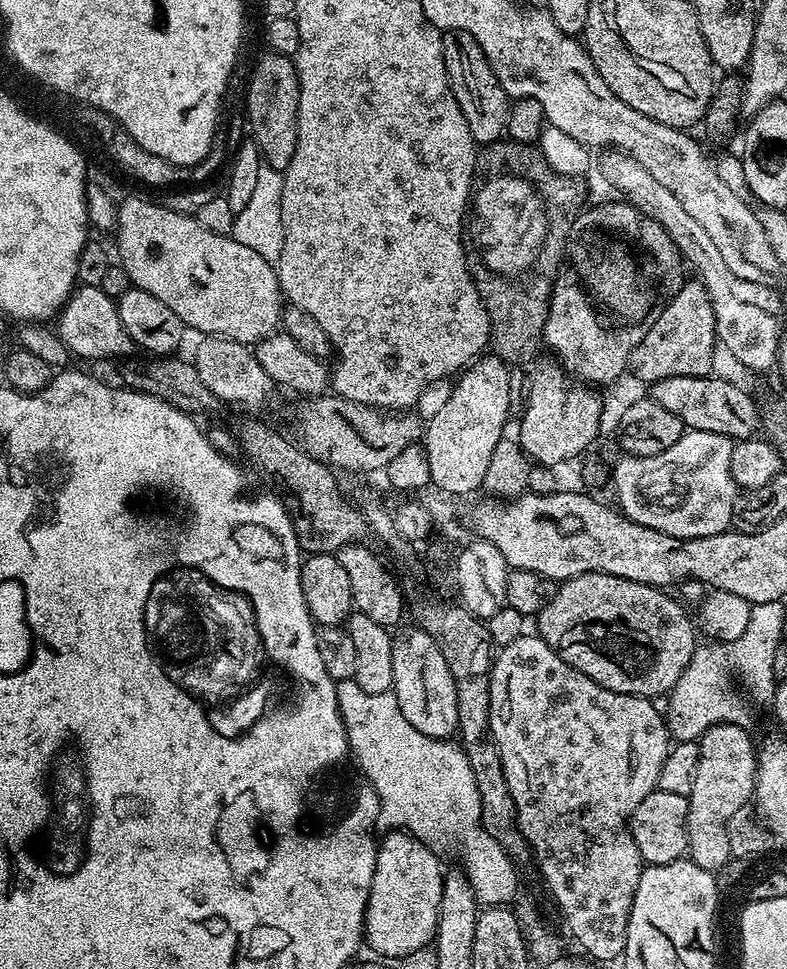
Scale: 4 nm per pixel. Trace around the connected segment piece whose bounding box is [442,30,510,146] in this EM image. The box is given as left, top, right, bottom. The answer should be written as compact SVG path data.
M466 30L444 32L443 37L442 54L446 62L446 74L452 83L454 98L458 98L458 106L470 126L470 134L476 139L477 145L492 144L505 135L510 97L502 90L490 62L486 62L482 46L478 46L478 42L474 42Z

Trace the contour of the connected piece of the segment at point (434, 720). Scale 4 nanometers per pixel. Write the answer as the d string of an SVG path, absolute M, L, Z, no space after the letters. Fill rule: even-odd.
M412 626L405 636L397 635L392 646L394 658L394 678L392 691L402 706L402 715L406 722L422 734L435 740L447 740L457 735L458 724L458 690L454 686L454 674L442 658L438 642L418 626Z

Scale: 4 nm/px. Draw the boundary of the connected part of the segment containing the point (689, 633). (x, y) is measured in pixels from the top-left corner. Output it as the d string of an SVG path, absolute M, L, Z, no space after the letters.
M601 572L565 580L559 588L560 592L553 591L534 617L535 631L539 636L551 648L557 649L571 668L586 674L606 690L631 696L667 697L678 678L682 678L682 670L686 670L698 646L698 632L693 617L687 616L683 606L674 597L668 596L672 594L663 588L652 588L649 584L630 582L626 578Z

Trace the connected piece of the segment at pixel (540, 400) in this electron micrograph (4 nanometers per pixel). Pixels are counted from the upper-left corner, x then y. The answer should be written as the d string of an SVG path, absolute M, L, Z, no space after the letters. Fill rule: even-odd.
M551 359L548 360L542 361L532 372L528 401L518 419L518 427L520 448L529 461L540 466L557 466L582 455L601 435L599 418L603 399L595 387L569 378Z

